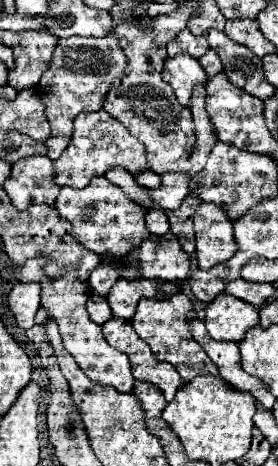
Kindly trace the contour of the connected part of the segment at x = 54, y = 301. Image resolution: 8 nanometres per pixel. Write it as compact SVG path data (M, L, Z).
M34 258L28 260L24 266L16 266L16 278L18 280L34 280L42 284L42 306L48 310L48 314L58 322L62 342L66 350L76 358L78 366L84 370L84 374L98 384L106 384L116 388L118 392L132 394L134 390L134 376L130 372L130 360L124 352L112 348L108 342L104 342L102 326L92 322L88 312L86 312L86 300L88 300L88 290L90 286L86 282L80 282L76 278L76 272L68 272L60 278L48 278L42 272L44 258Z

